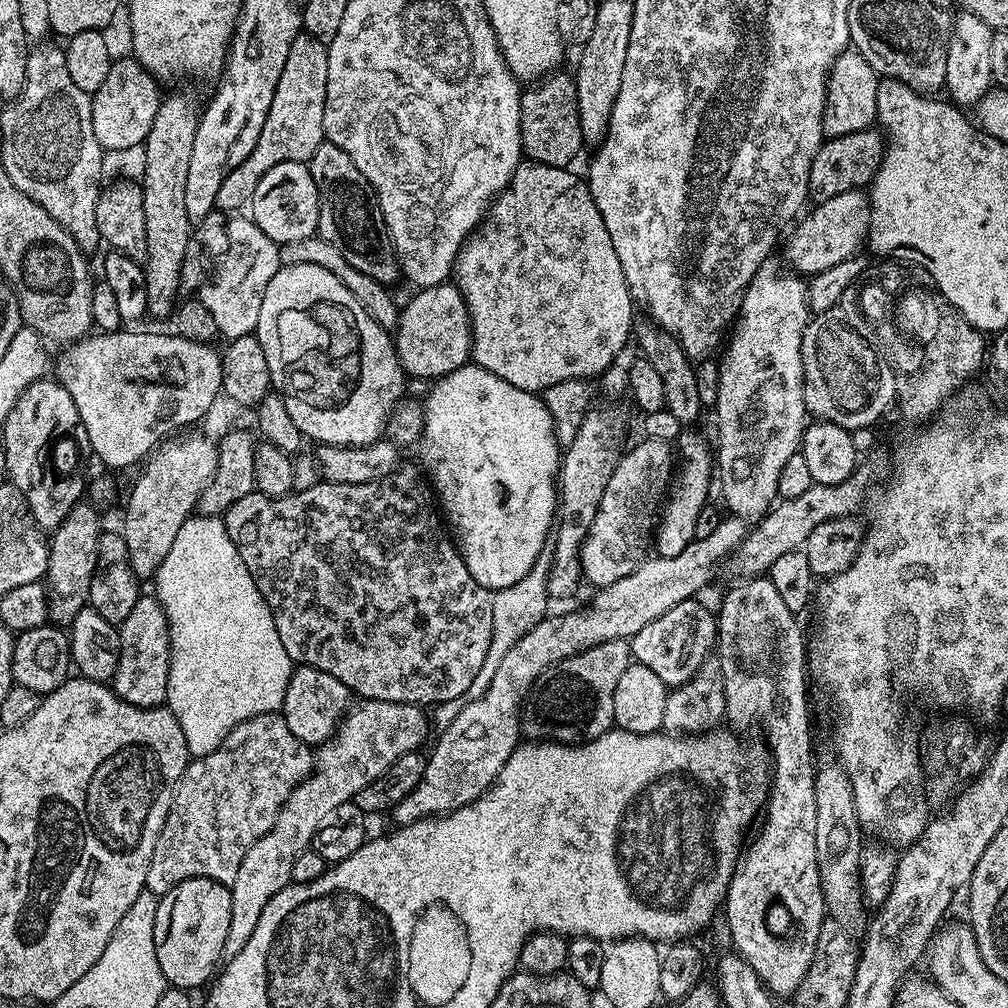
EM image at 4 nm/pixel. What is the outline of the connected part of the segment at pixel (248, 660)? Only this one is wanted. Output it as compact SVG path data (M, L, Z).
M199 514L189 516L182 530L178 530L174 546L170 546L170 554L162 558L154 583L154 595L168 619L172 651L166 701L168 711L184 716L184 720L196 720L196 716L224 716L229 730L258 714L280 712L294 661L290 654L286 654L286 646L282 646L282 638L278 638L274 618L234 542L230 542L223 519Z

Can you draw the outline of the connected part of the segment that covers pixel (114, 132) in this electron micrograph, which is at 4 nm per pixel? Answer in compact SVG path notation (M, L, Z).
M135 58L113 59L110 74L106 74L102 86L91 93L94 138L98 138L105 153L124 152L127 148L139 149L154 126L154 114L162 99L161 85L156 77L146 71Z

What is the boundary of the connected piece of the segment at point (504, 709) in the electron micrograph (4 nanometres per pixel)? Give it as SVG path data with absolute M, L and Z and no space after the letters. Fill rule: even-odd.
M725 515L718 522L714 534L692 540L682 554L674 554L674 558L646 558L635 570L626 574L626 578L618 578L618 582L599 589L589 608L581 612L568 612L565 616L552 614L535 624L499 663L482 698L466 706L440 732L440 741L433 746L432 753L427 753L426 770L418 786L414 786L412 793L392 809L391 819L396 819L395 823L403 826L425 820L427 816L443 816L474 803L491 788L510 754L521 743L522 705L532 685L553 664L577 656L602 642L628 640L638 634L642 626L647 626L654 622L654 618L666 614L666 610L678 606L678 602L699 597L699 592L711 582L712 575L718 572L724 559L747 539L749 531L749 525L741 516Z

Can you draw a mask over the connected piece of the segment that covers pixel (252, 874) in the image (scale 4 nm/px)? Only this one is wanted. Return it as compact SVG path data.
M364 700L357 708L356 705L349 707L336 735L315 749L312 773L294 789L290 798L286 798L272 829L246 850L246 858L242 858L242 866L238 866L238 878L234 878L230 886L230 930L226 933L225 957L238 954L242 946L250 942L250 934L254 934L254 926L258 926L266 902L293 879L296 860L310 848L328 816L334 814L342 803L355 801L358 790L386 774L402 754L423 749L428 726L429 713L418 704L382 704L379 700Z

